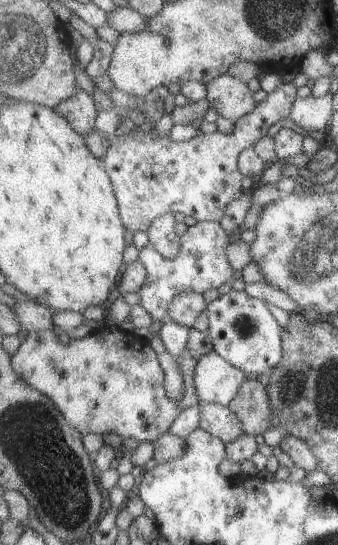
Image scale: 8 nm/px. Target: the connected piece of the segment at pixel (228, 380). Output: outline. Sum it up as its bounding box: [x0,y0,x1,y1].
[196,350,250,406]

